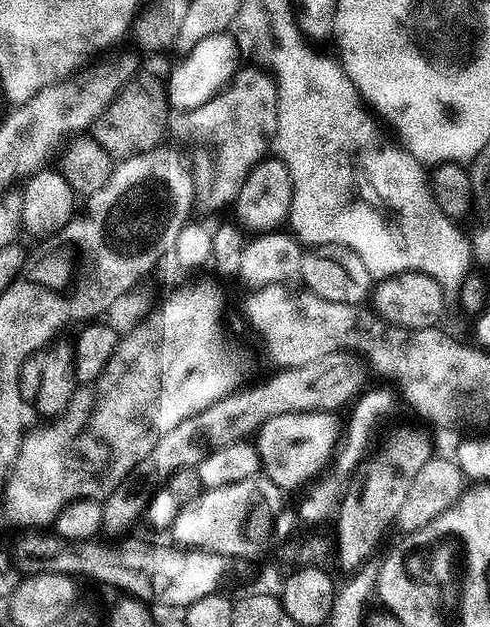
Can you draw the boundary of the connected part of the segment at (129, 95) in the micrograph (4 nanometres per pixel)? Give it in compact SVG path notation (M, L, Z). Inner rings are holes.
M152 75L129 78L124 88L112 98L110 105L92 122L90 134L106 149L113 160L129 159L161 146L160 138L165 138L170 118L168 93L163 82Z

